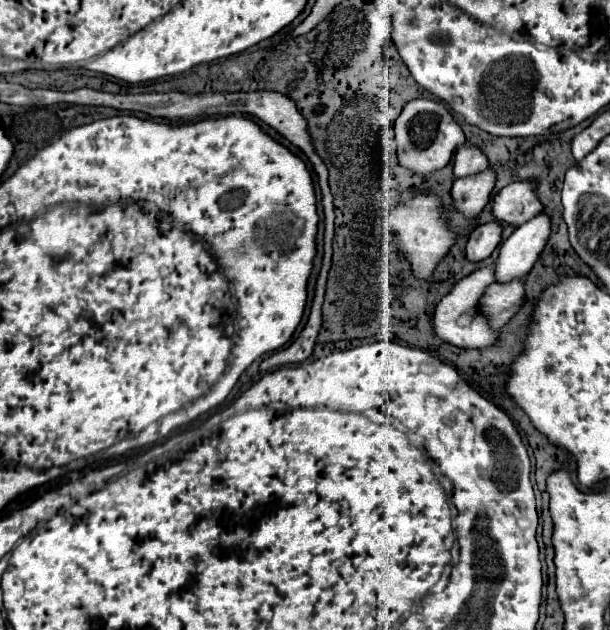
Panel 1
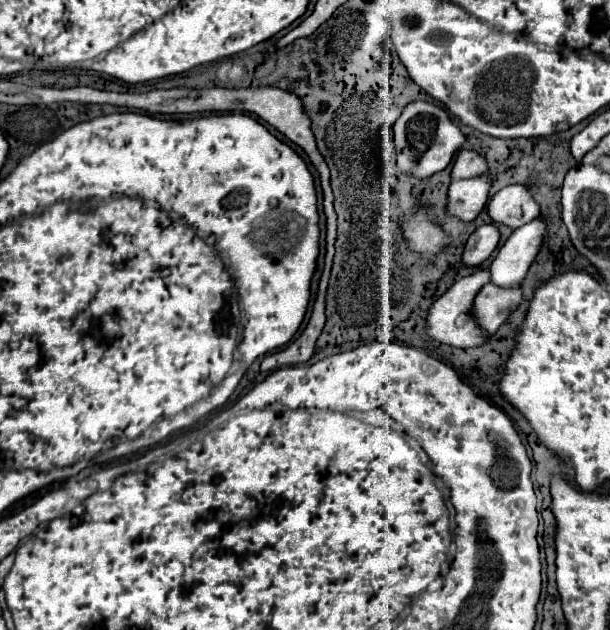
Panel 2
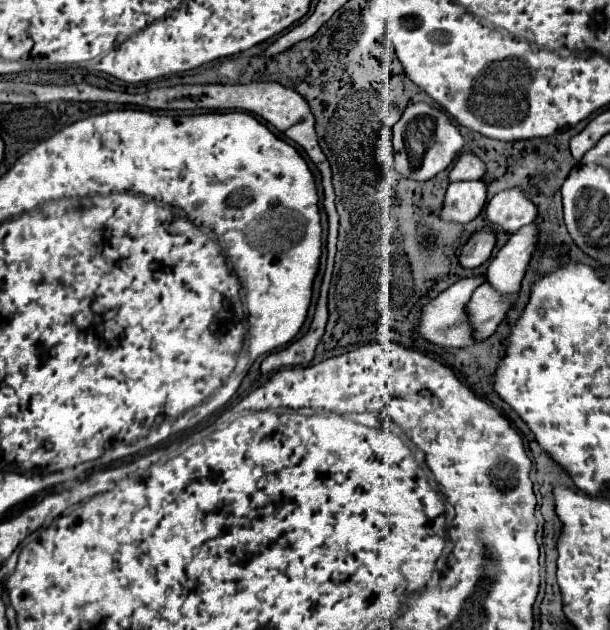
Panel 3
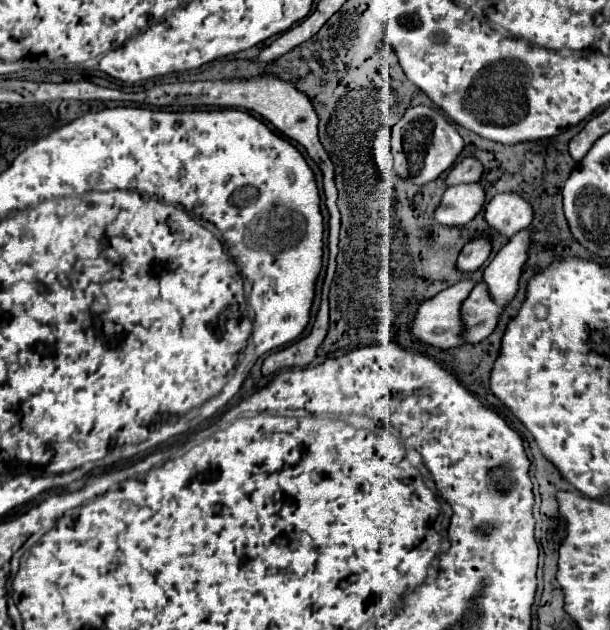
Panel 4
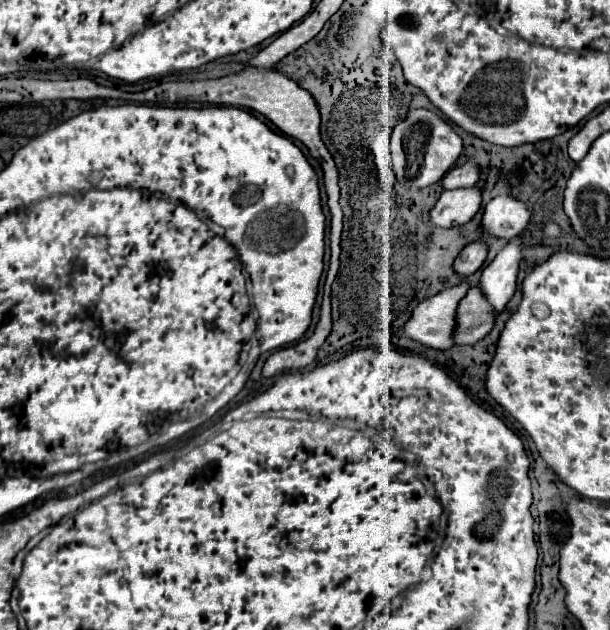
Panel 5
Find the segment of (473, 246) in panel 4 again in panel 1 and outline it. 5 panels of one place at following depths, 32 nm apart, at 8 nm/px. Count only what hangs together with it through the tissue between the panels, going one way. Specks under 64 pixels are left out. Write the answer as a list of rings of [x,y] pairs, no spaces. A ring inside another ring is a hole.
[[[492,220],[488,224],[476,226],[466,244],[466,258],[470,262],[480,262],[480,260],[488,258],[500,244],[500,240],[502,240],[502,224],[500,222]]]

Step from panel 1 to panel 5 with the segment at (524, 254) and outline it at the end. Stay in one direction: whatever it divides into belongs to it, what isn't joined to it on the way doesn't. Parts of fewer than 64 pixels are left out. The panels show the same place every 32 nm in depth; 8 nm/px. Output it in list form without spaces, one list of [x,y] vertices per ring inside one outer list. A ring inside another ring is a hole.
[[[518,234],[496,254],[496,258],[482,272],[480,286],[488,296],[488,302],[494,304],[496,312],[500,312],[516,292],[520,262],[522,262],[522,238]]]

